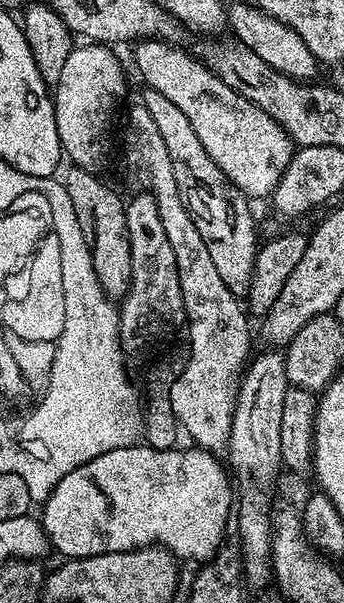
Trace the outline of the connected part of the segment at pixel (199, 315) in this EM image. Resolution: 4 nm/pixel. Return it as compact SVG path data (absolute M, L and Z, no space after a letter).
M135 105L127 115L127 124L123 127L123 151L127 154L128 165L147 178L146 190L157 201L157 213L161 213L165 237L169 237L169 245L173 245L177 257L181 297L187 314L185 332L191 356L187 364L182 364L172 383L172 413L178 426L184 432L187 430L196 448L219 453L226 448L241 376L252 354L251 327L247 324L249 315L213 266L209 249L205 249L205 241L201 241L201 233L197 233L197 225L193 225L193 217L189 217L181 201L181 193L177 193L177 177L173 177L173 165L169 165L165 140L161 133L157 133L157 124L153 117L149 117L149 111L141 105Z

